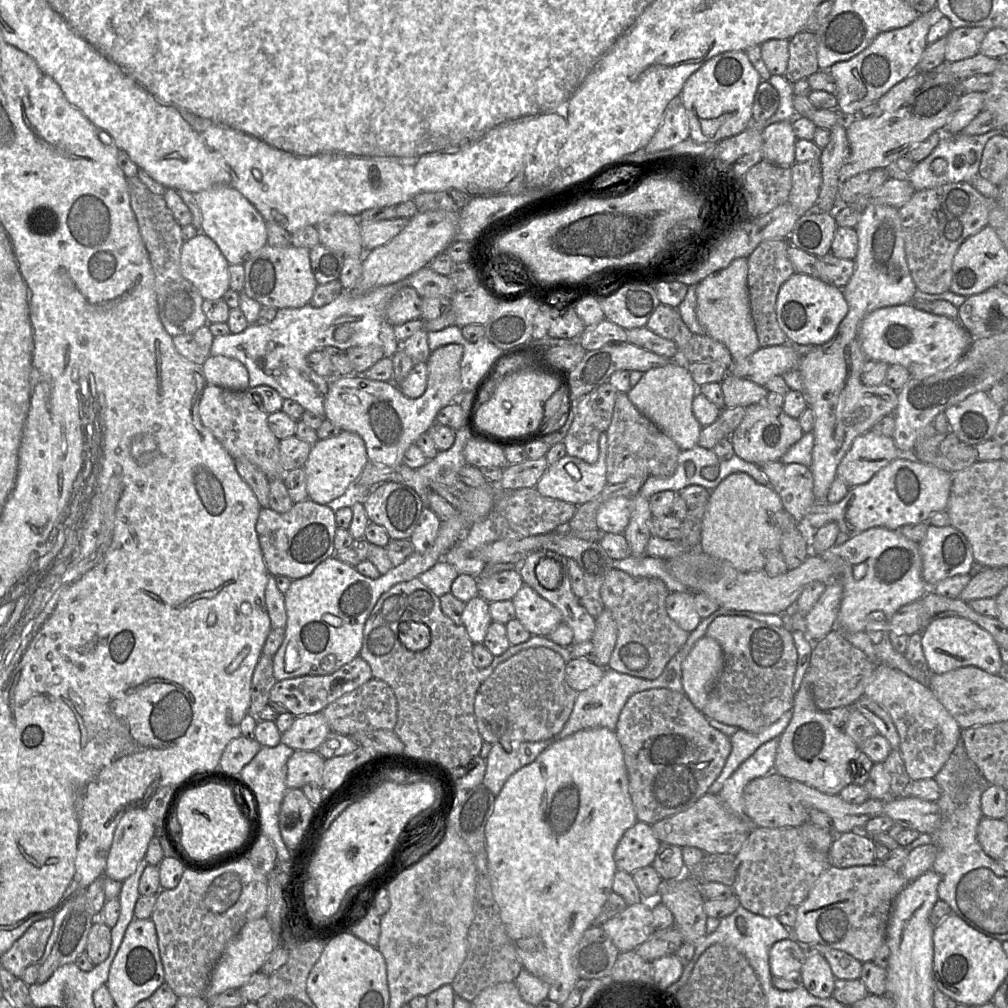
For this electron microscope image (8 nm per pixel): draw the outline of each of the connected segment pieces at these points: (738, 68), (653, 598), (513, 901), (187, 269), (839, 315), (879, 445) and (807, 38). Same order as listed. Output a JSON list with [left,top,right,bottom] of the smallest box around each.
[[681,51,762,143],[600,568,690,680],[485,728,637,1006],[180,232,230,299],[776,272,848,347],[836,430,896,487],[784,31,819,84]]

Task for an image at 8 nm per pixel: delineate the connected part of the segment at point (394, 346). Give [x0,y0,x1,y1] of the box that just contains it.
[210,279,408,418]

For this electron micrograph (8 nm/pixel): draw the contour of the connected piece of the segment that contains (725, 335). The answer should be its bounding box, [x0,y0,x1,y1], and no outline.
[696,257,760,362]

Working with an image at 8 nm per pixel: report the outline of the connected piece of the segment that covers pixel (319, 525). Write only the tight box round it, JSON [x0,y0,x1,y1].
[256,499,338,580]

